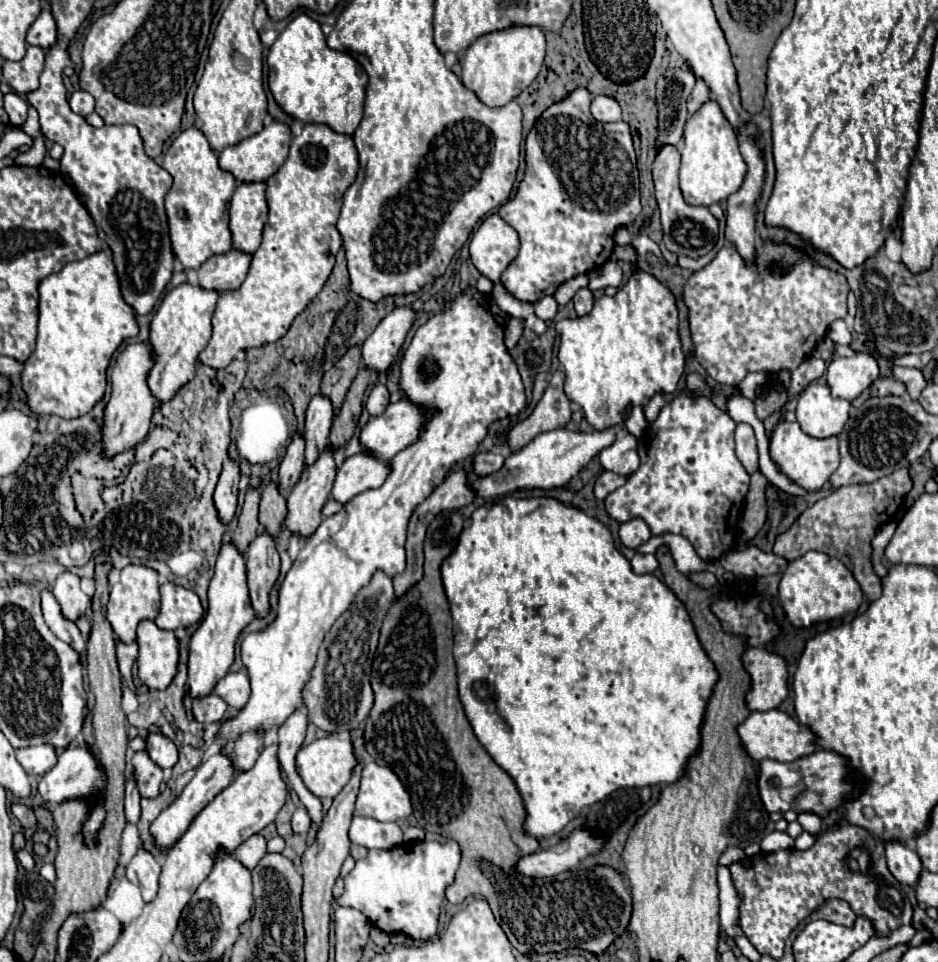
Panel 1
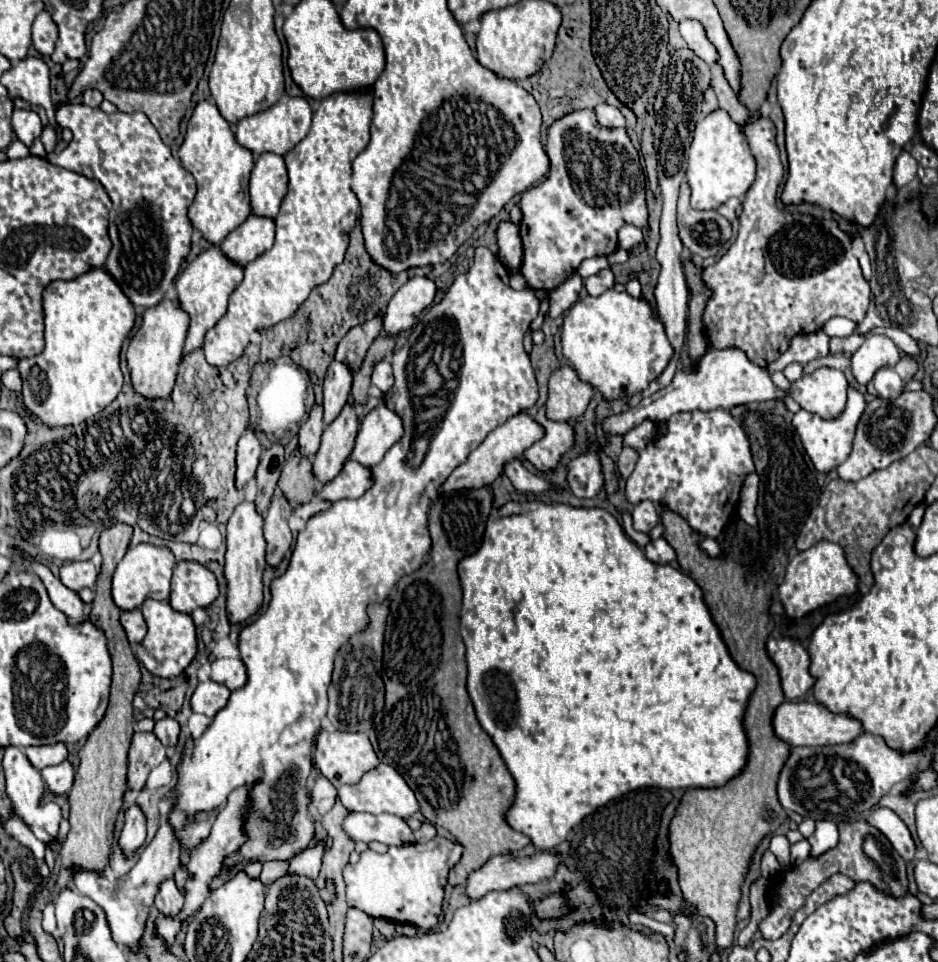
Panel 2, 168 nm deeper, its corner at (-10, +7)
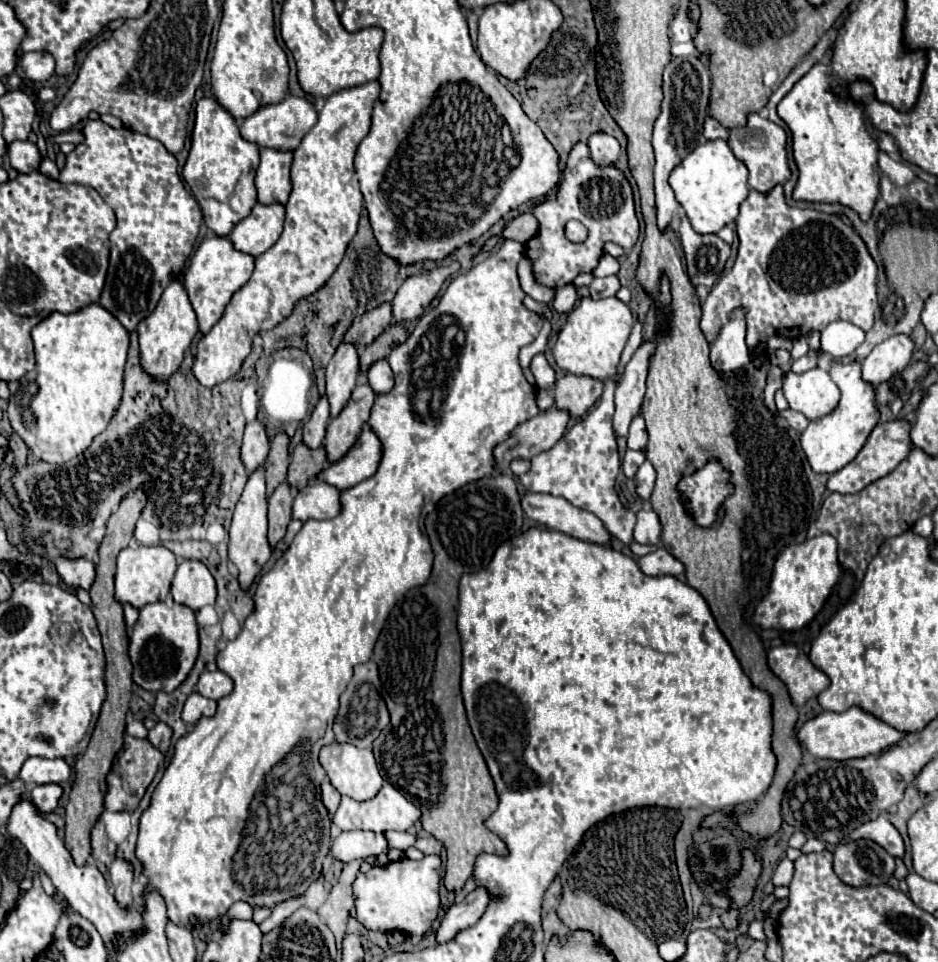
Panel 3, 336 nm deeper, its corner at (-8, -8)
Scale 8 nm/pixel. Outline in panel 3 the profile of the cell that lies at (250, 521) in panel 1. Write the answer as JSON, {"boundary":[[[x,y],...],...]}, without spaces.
{"boundary":[[[277,433],[271,441],[271,451],[265,461],[265,483],[267,483],[267,497],[285,481],[289,465],[289,437],[285,433]]]}

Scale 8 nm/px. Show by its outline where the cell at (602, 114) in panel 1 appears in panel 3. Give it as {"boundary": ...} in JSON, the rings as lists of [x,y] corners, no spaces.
{"boundary":[[[593,133],[589,137],[589,149],[591,149],[591,157],[595,159],[595,163],[603,165],[603,163],[613,163],[617,161],[621,147],[619,141],[613,135],[607,133]]]}

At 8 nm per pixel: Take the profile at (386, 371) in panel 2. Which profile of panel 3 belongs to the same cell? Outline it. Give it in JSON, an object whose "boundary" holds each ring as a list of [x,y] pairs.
{"boundary":[[[385,359],[373,363],[367,371],[367,381],[375,395],[387,395],[393,389],[393,371]]]}

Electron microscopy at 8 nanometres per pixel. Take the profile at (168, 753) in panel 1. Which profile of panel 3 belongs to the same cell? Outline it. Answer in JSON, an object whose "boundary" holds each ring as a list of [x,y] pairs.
{"boundary":[[[159,721],[159,723],[149,731],[149,737],[147,737],[147,739],[149,739],[149,743],[151,743],[155,749],[159,749],[161,753],[167,753],[169,743],[171,743],[171,735],[173,735],[171,727]]]}

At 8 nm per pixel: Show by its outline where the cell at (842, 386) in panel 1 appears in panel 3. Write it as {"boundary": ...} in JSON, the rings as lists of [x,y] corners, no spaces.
{"boundary":[[[893,335],[879,343],[863,361],[861,377],[865,383],[877,387],[901,373],[911,359],[913,341],[907,335]]]}

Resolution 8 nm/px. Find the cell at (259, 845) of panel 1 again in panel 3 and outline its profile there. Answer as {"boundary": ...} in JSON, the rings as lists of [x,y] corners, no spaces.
{"boundary":[[[237,901],[231,905],[231,909],[227,911],[227,917],[223,921],[227,921],[227,919],[249,919],[251,913],[253,913],[253,907],[247,901]]]}

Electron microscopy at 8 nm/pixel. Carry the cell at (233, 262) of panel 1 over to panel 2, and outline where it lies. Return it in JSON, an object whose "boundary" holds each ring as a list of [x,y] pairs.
{"boundary":[[[251,214],[221,242],[221,248],[231,260],[245,266],[247,262],[255,260],[259,254],[269,250],[273,246],[273,238],[275,238],[275,220]]]}

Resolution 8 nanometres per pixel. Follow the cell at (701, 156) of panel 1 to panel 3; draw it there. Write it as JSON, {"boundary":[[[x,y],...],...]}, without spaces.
{"boundary":[[[711,139],[705,145],[695,147],[683,163],[669,177],[671,189],[677,201],[685,209],[693,229],[697,233],[717,233],[721,227],[737,219],[739,205],[749,195],[747,167],[733,155],[725,139]]]}

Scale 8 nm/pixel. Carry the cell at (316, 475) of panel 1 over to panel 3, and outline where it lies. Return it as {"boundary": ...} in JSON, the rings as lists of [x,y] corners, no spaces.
{"boundary":[[[359,383],[353,389],[349,403],[343,407],[339,417],[335,417],[327,427],[323,447],[327,451],[329,463],[339,461],[355,445],[363,423],[367,423],[369,419],[373,401],[375,401],[375,393],[367,383]]]}

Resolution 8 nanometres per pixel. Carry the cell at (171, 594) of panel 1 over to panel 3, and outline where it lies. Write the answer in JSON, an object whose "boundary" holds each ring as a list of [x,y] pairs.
{"boundary":[[[183,561],[171,583],[175,603],[199,611],[205,605],[215,605],[217,589],[211,571],[199,561]]]}

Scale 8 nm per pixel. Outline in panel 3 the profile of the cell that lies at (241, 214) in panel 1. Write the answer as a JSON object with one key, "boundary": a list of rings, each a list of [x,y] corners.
{"boundary":[[[261,149],[259,155],[261,155],[261,163],[255,177],[257,201],[261,205],[273,205],[273,203],[285,205],[291,193],[289,167],[291,167],[293,153]]]}

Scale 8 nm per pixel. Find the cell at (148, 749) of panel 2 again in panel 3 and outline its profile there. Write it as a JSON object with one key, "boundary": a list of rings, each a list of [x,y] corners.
{"boundary":[[[125,735],[125,747],[117,755],[117,761],[107,777],[109,791],[105,795],[105,809],[107,811],[133,811],[139,805],[143,793],[147,791],[161,763],[163,763],[163,755],[155,747],[151,747],[147,739],[135,739],[135,737]]]}

